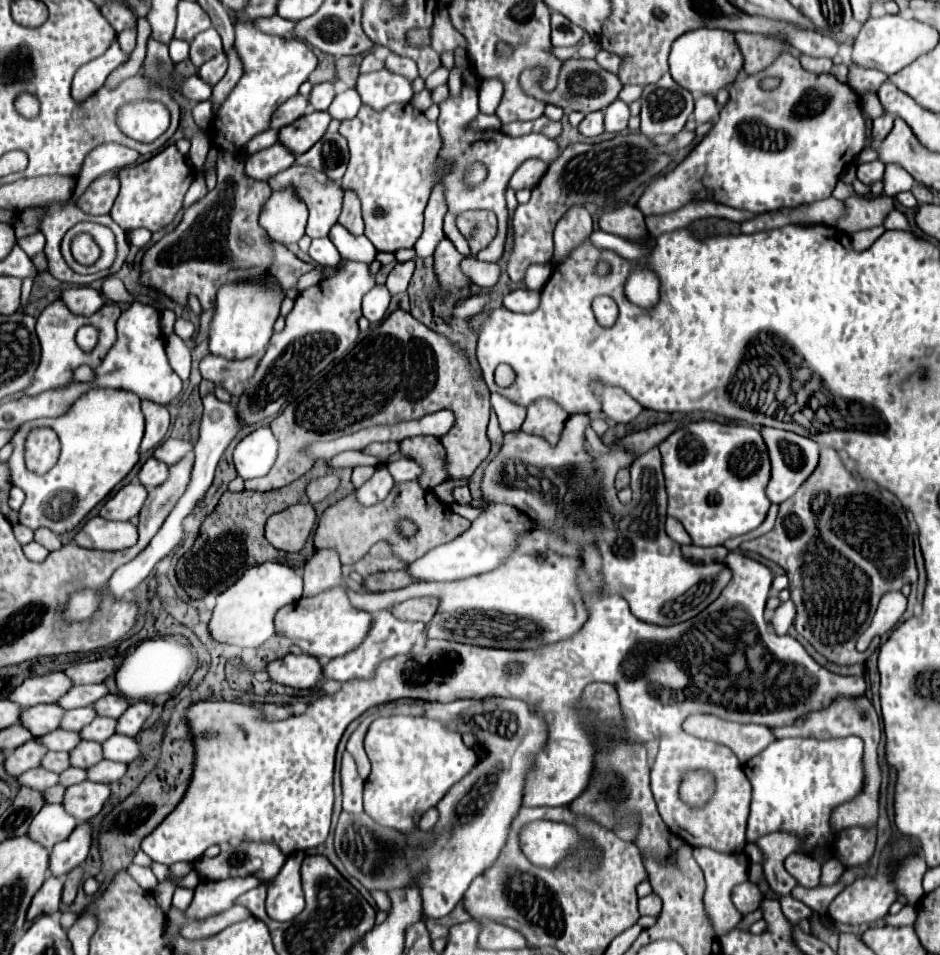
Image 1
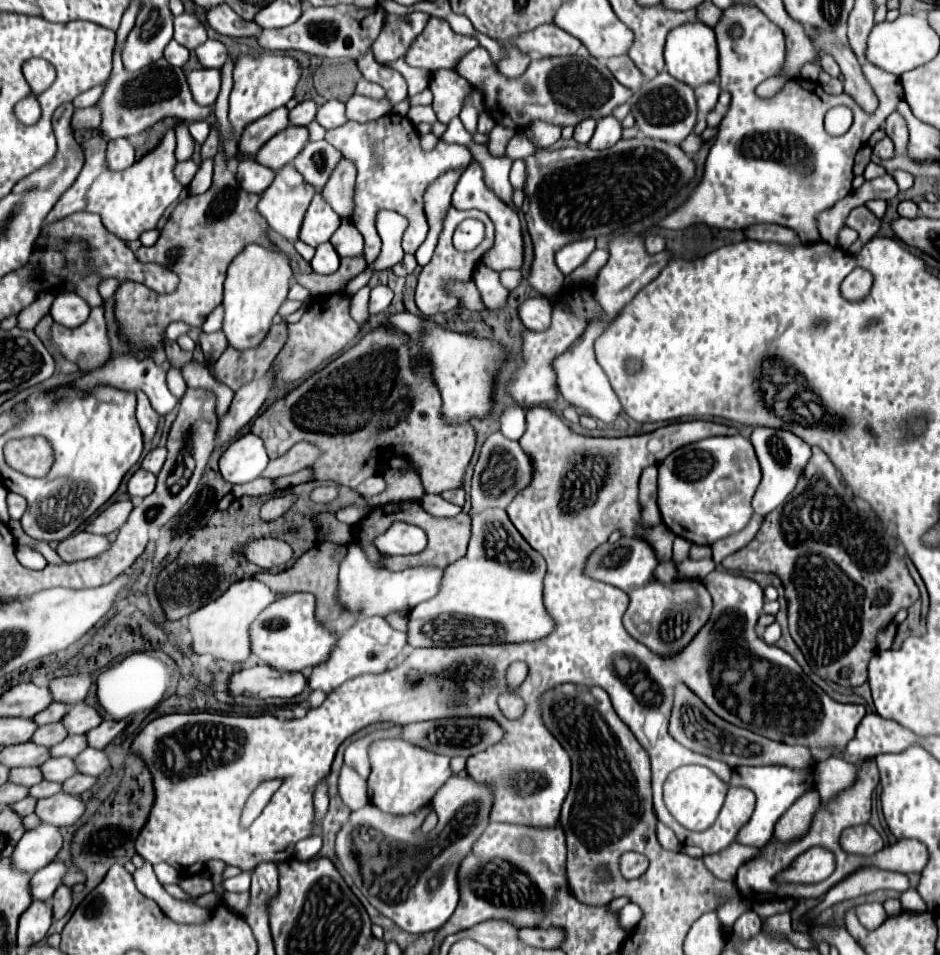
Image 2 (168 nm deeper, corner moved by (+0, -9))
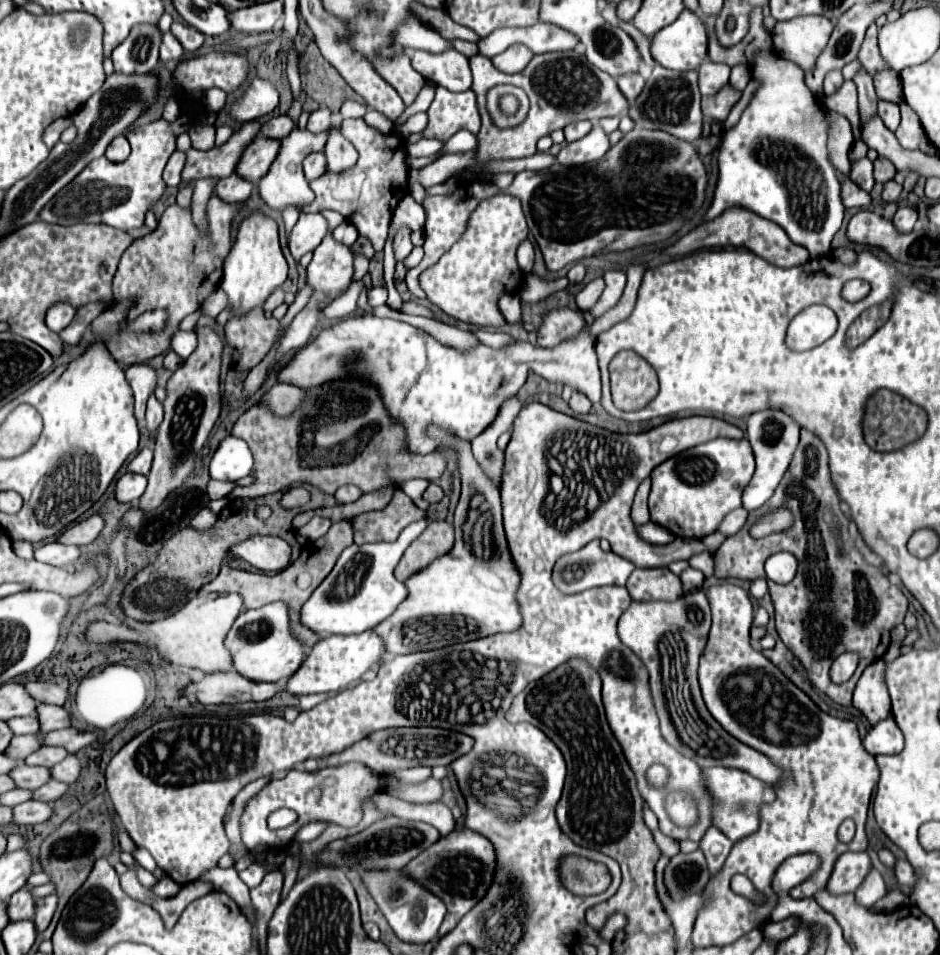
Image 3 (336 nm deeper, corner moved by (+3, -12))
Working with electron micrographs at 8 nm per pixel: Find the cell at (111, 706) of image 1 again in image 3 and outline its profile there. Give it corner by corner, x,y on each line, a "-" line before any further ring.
41,704
37,712
39,712
39,722
41,722
41,732
53,732
53,730
63,730
71,726
71,714
61,706

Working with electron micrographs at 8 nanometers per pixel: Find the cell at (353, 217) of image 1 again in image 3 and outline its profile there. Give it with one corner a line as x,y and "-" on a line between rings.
331,130
325,146
325,156
327,156
327,170
335,174
353,168
357,162
357,150
341,136
339,130

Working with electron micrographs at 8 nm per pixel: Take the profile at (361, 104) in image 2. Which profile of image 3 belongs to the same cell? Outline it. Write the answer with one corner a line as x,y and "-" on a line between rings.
291,132
289,136
285,136
281,140
281,152
279,152
277,160
273,162
269,174
265,178
261,178
261,182
259,182
259,196
273,212
281,214
287,206
293,206
293,208
297,208
297,212
303,212
303,208
309,206
309,202
313,202
313,190
309,188
309,184
303,176
301,160
311,152
321,152
327,142
327,136
329,136
329,132
321,132
321,134

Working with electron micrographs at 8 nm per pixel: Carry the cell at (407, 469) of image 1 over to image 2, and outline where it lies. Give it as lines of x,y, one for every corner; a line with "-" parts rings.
376,475
376,477
370,477
370,479
366,479
364,483
360,483
358,487
356,487
356,491
362,495
362,497
372,497
372,495
378,495
380,491
384,491
384,479
380,477
380,475

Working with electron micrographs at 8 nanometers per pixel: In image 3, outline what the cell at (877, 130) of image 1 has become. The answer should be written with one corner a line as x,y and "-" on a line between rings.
877,158
875,160
875,180
877,182
887,182
887,180
893,180
893,176
895,176
895,166
893,166
893,162
889,162
887,158

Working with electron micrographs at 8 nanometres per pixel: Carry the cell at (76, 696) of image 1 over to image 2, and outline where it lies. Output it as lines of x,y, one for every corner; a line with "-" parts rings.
52,703
52,705
48,705
44,711
40,711
40,713
36,713
34,717
32,717
32,721
36,723
36,725
46,725
46,723
56,723
56,721
60,721
60,715
64,715
64,711
68,711
68,707
64,705
64,703

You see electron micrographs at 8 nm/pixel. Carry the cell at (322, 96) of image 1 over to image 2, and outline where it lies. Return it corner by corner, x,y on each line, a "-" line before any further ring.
302,101
298,103
290,113
288,113
288,121
290,125
308,125
310,121
314,121
314,115
318,111
318,105
314,101

